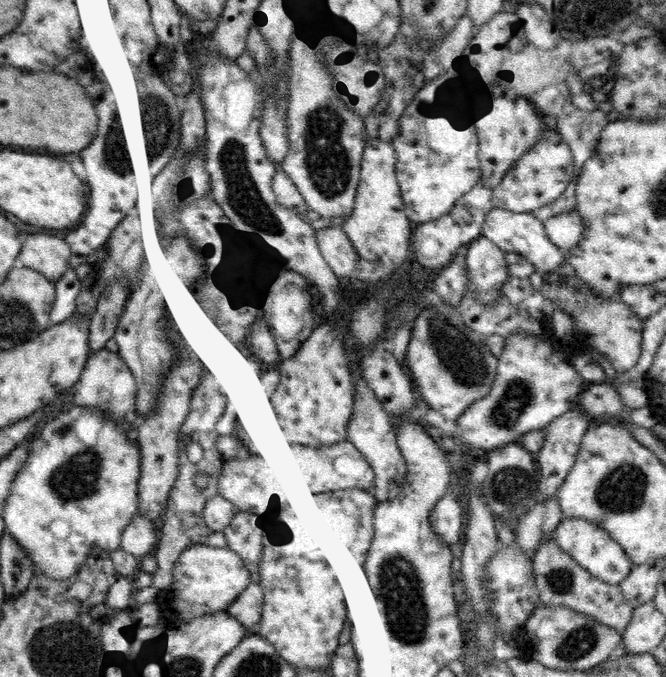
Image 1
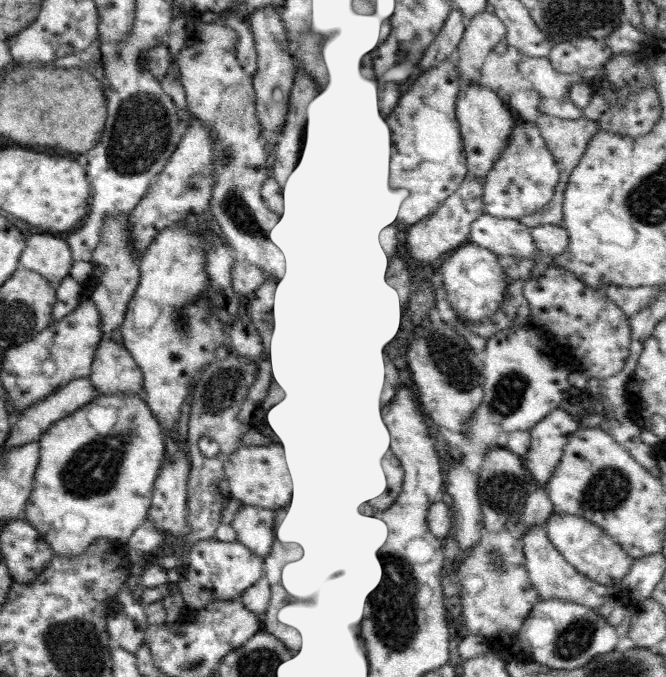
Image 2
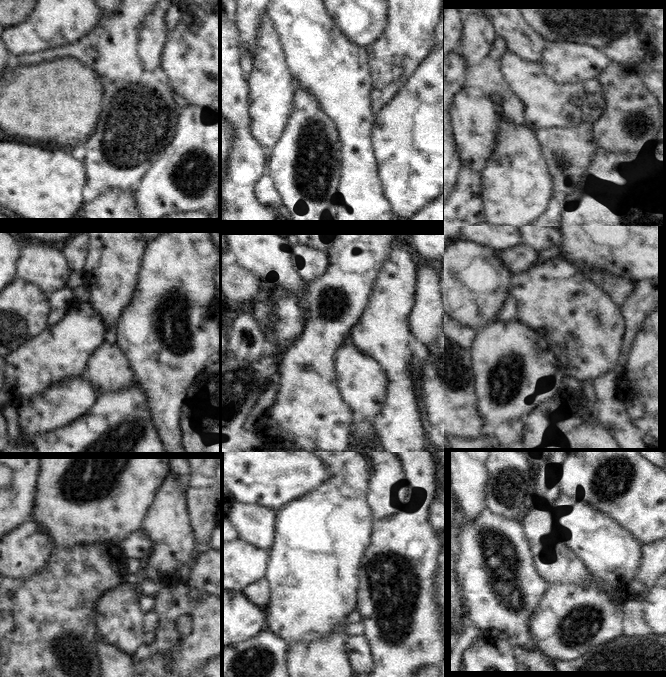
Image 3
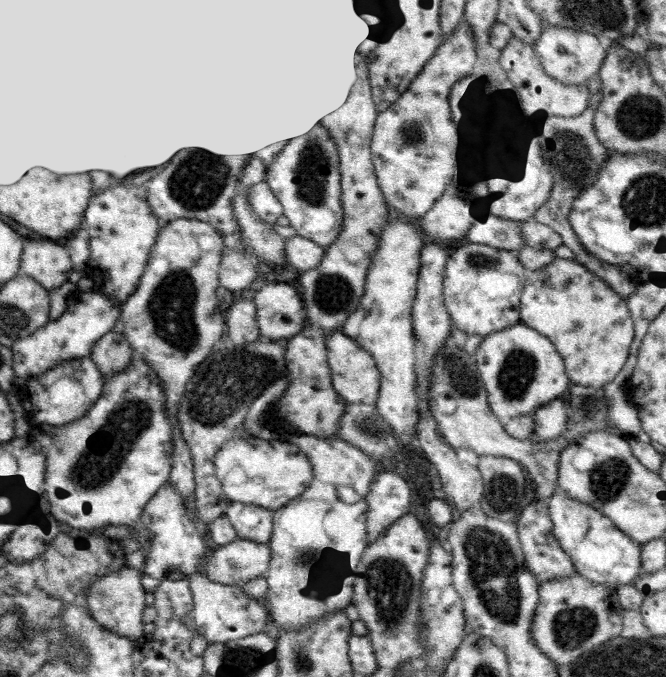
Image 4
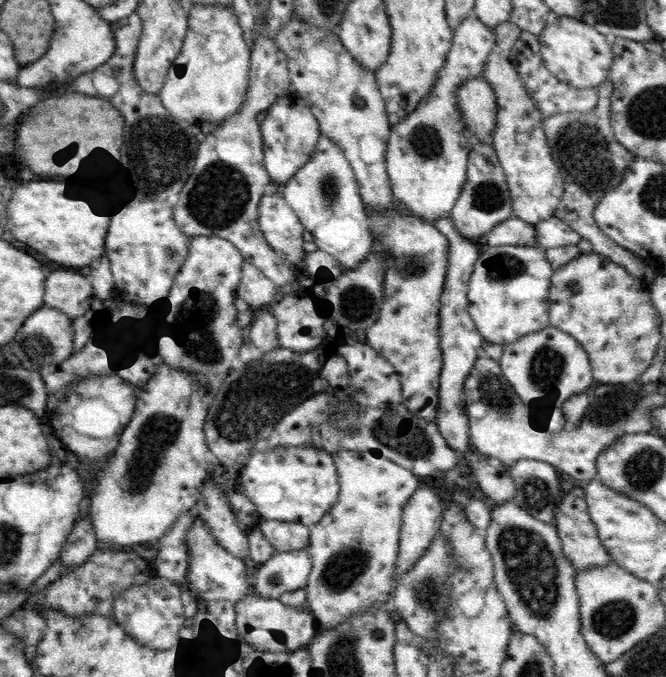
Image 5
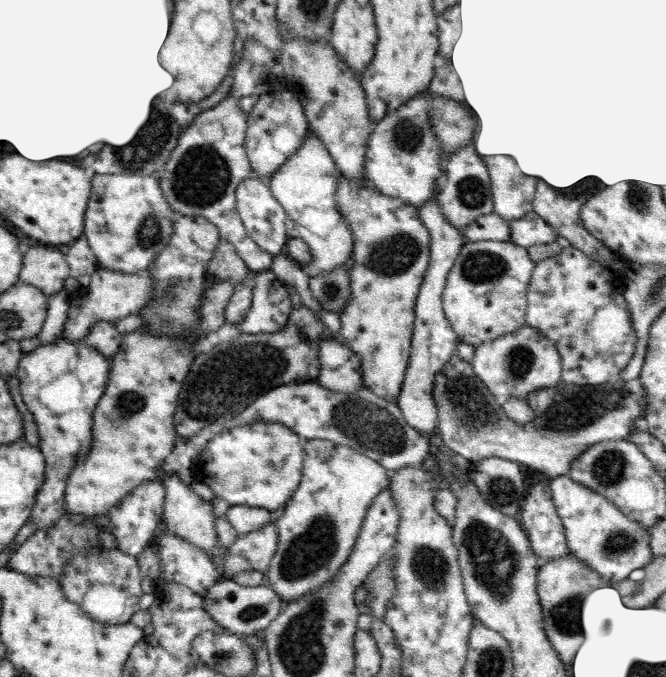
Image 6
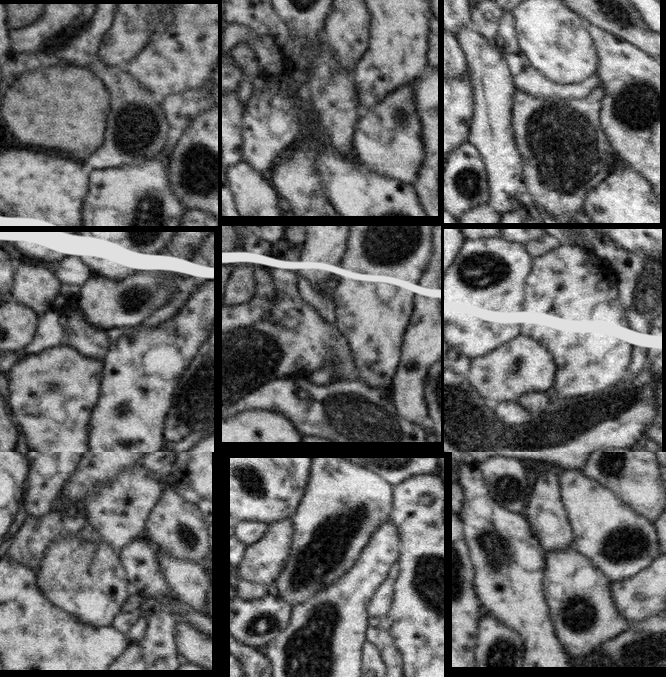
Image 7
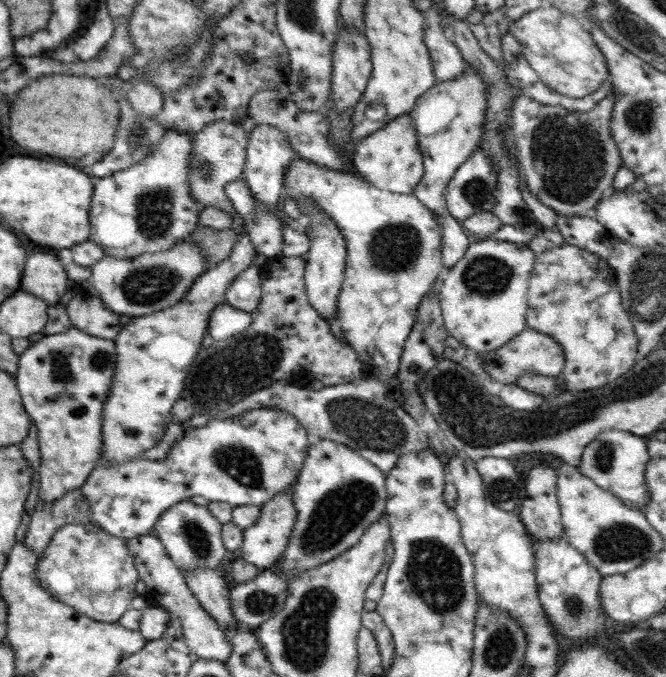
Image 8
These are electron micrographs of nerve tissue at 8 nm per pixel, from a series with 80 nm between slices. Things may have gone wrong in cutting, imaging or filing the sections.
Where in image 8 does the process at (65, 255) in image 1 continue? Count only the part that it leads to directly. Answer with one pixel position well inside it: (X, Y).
(44, 276)

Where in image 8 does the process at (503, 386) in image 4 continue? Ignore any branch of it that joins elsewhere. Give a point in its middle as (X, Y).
(531, 351)

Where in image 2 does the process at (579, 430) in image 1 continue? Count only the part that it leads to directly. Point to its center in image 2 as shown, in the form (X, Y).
(548, 438)

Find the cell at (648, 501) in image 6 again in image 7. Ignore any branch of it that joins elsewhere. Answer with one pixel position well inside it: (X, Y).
(625, 464)

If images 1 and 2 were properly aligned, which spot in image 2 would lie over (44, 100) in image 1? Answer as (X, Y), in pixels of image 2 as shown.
(57, 95)

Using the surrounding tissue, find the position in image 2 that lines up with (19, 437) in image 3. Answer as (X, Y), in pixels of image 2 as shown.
(23, 430)

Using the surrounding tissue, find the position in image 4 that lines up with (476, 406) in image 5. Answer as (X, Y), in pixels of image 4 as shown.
(446, 401)

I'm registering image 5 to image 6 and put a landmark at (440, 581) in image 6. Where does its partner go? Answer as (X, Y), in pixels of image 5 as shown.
(479, 586)

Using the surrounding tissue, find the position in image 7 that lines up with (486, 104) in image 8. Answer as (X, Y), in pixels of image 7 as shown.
(482, 91)

